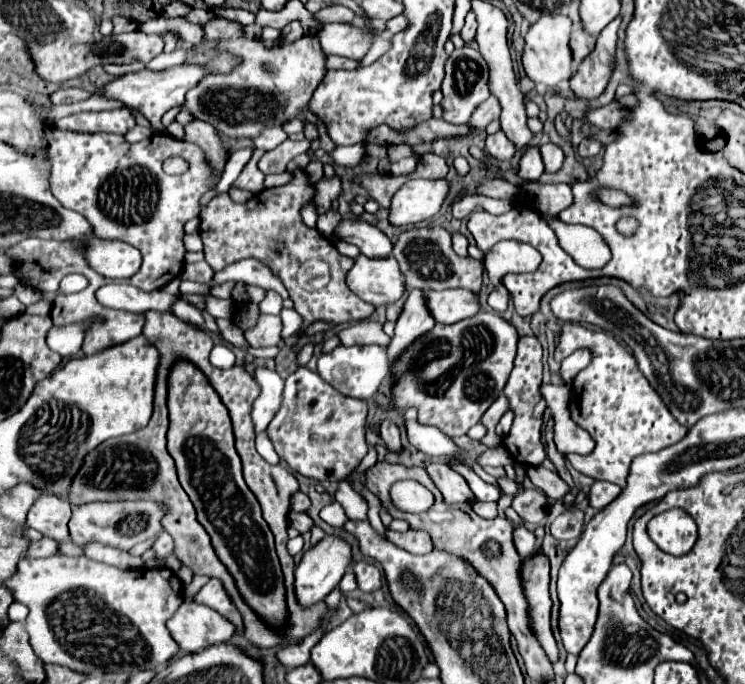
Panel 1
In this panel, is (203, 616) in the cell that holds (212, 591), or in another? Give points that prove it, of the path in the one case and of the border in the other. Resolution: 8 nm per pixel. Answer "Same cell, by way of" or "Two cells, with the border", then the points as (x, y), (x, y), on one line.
Two cells, with the border (193, 600), (196, 603), (206, 605), (206, 607), (211, 607), (214, 611), (221, 613), (222, 617), (233, 622), (236, 626), (235, 636)

